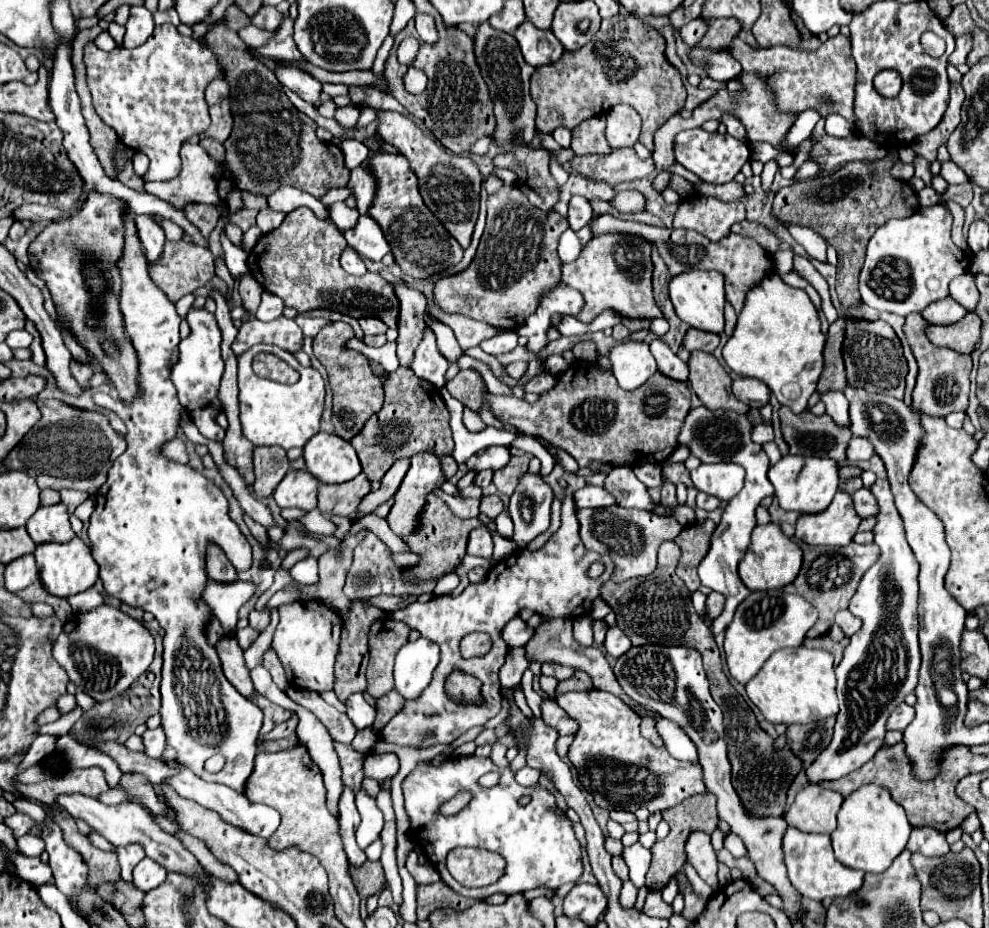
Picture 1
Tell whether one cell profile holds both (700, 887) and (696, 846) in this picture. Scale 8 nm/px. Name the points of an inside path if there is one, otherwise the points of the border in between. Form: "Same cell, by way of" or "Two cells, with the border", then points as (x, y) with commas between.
Two cells, with the border (687, 860), (695, 868), (695, 871), (697, 871), (699, 877), (701, 877), (703, 881), (705, 881), (709, 886), (713, 888)

